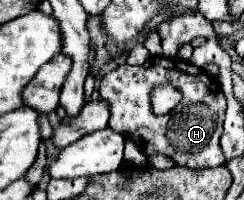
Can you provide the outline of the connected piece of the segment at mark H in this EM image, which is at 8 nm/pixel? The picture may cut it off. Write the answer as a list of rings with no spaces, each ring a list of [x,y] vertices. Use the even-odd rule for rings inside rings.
[[[148,57],[144,65],[120,65],[114,71],[106,73],[100,81],[100,99],[108,103],[112,117],[110,127],[118,133],[128,131],[136,143],[136,147],[146,155],[162,153],[174,159],[176,165],[204,169],[218,167],[226,163],[224,153],[220,149],[222,123],[226,113],[226,97],[220,89],[220,83],[212,79],[204,69],[192,65],[184,59],[168,59],[168,57]],[[154,83],[172,83],[182,91],[182,103],[168,115],[154,115],[150,111],[150,89]]]

